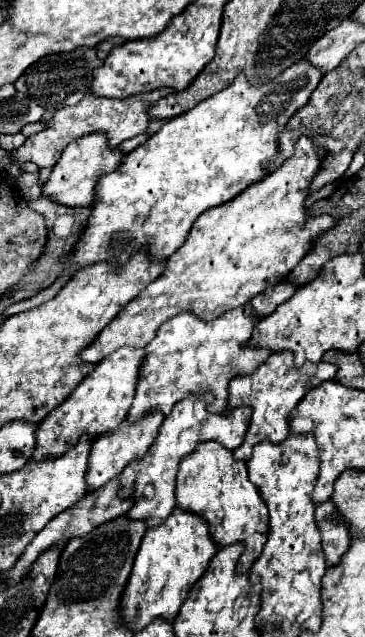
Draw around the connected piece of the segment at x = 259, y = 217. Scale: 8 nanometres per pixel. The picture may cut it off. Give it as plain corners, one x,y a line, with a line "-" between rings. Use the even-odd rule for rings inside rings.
299,138
295,144
295,152
283,166
279,166
275,172
267,174
263,180
251,184
247,190
237,194
231,202
225,202
217,208
211,208
203,212
195,222
193,228
185,240
185,244
169,256
167,268
159,276
159,280
151,282
135,300
131,300
117,318
111,320
107,328
101,330
99,338
91,346
87,346
81,356
87,362
101,362
105,356
115,352
121,346
147,346
157,328
167,322
169,318
177,316
183,310
193,310
203,320
213,320
215,316
233,310
237,306
247,304
255,294
267,290
269,286
275,286
287,278
287,274
297,266
297,262
311,250
311,242
323,234
323,230
329,230
335,226
335,218
331,214
319,214
311,216
307,214
307,198
311,194
311,180
315,178
315,172
319,172
319,166
325,158
325,150
313,142
313,138

